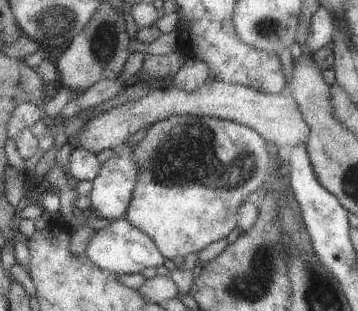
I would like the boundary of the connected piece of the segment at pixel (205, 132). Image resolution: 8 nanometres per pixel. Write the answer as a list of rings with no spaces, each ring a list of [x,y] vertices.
[[[174,115],[155,122],[146,131],[145,137],[135,144],[133,149],[133,161],[138,163],[137,181],[131,193],[131,201],[127,207],[124,218],[129,221],[133,227],[137,227],[139,231],[149,235],[153,239],[153,243],[161,252],[161,255],[168,262],[177,255],[185,257],[191,253],[199,253],[206,250],[208,246],[216,241],[225,239],[235,227],[237,227],[237,209],[245,203],[245,199],[254,191],[260,192],[259,187],[263,185],[263,181],[269,177],[269,149],[267,149],[267,141],[263,139],[256,131],[250,127],[231,120],[210,117],[197,117],[192,115]]]

